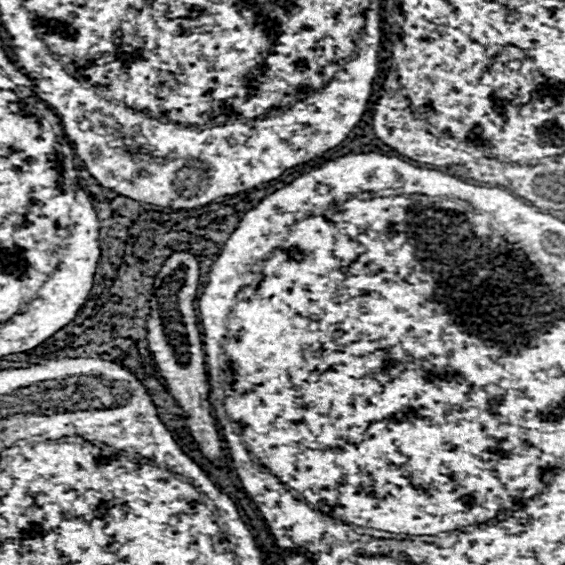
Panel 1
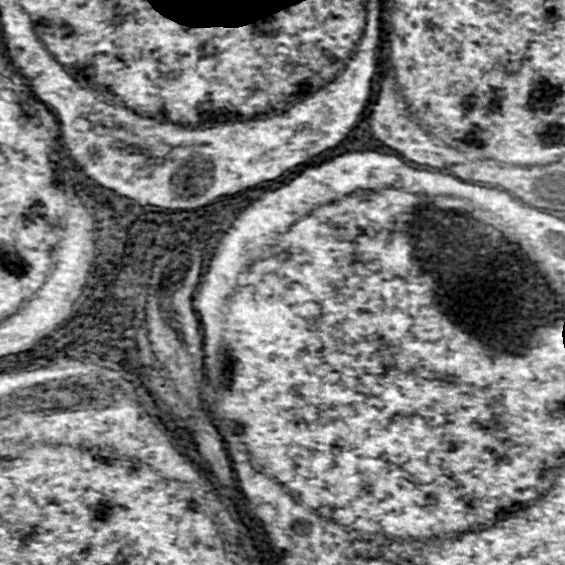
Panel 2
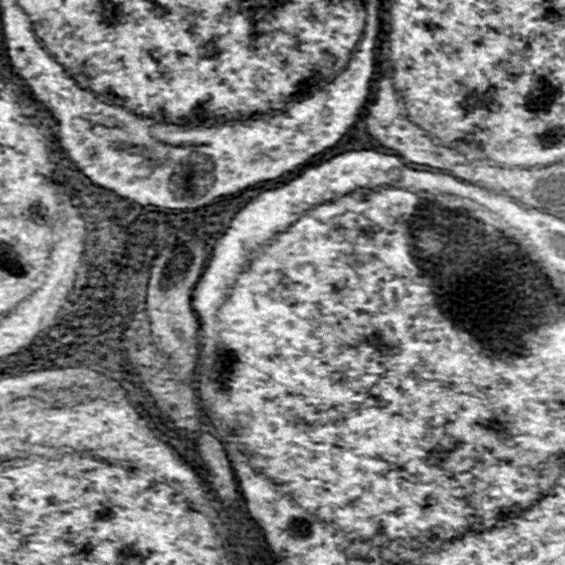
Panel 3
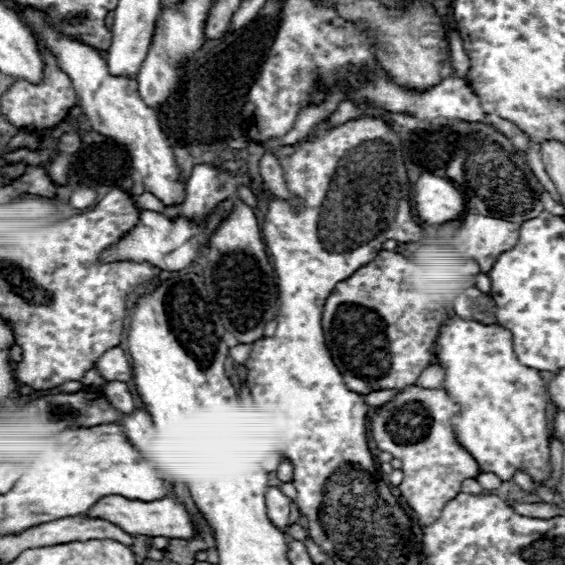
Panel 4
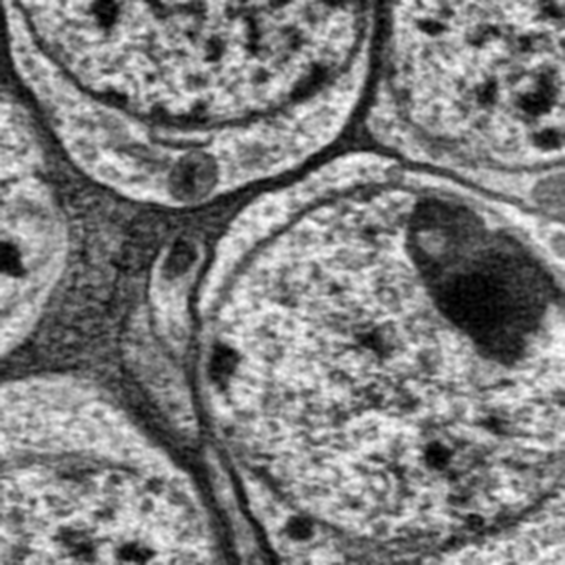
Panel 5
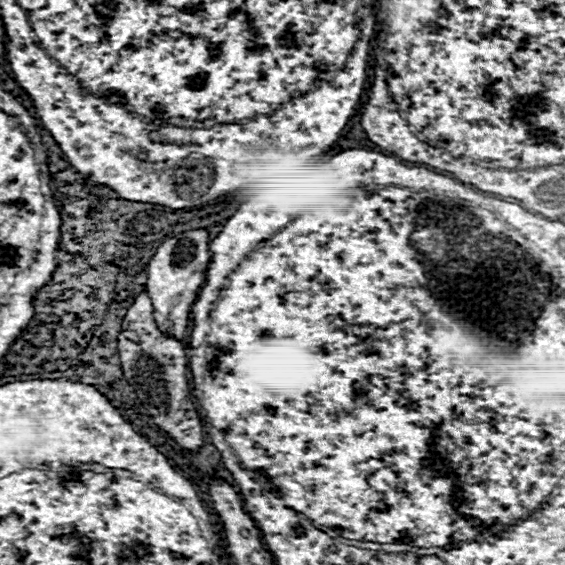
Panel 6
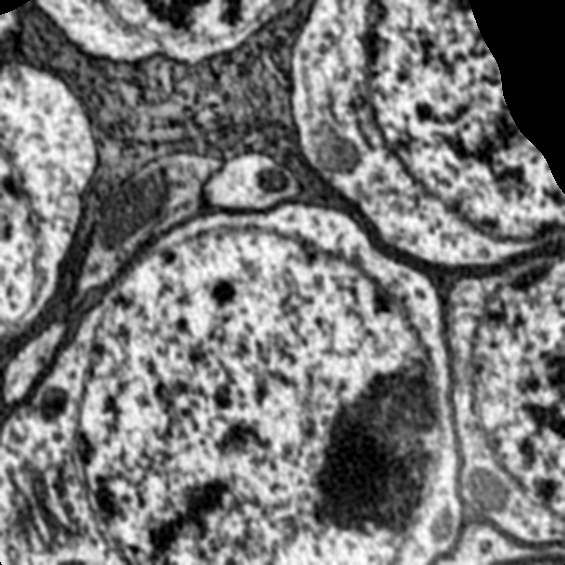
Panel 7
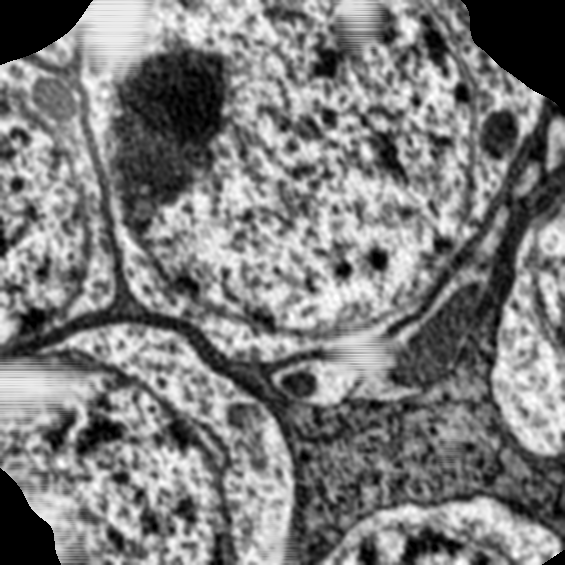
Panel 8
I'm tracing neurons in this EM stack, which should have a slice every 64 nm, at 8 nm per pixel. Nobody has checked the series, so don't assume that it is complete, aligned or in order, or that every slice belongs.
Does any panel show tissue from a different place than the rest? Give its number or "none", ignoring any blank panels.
4

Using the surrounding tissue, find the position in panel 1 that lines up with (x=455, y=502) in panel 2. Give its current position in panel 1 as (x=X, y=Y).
(x=455, y=502)

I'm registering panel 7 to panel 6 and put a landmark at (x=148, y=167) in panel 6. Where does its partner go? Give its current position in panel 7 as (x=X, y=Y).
(x=326, y=111)

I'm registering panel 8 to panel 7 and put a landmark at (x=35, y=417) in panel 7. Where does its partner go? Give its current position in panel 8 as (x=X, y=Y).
(x=513, y=120)

